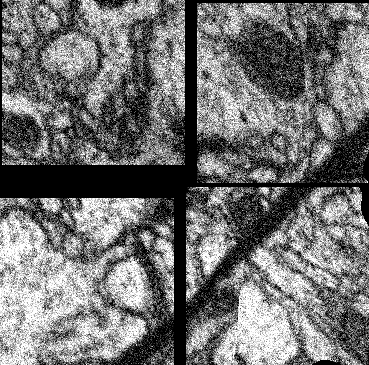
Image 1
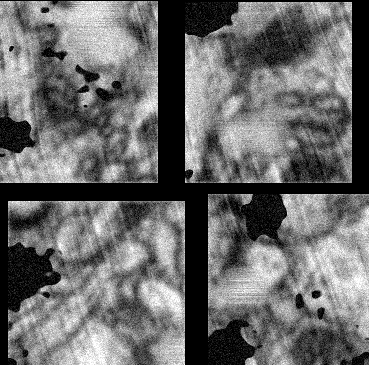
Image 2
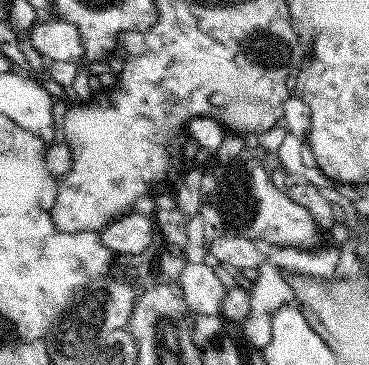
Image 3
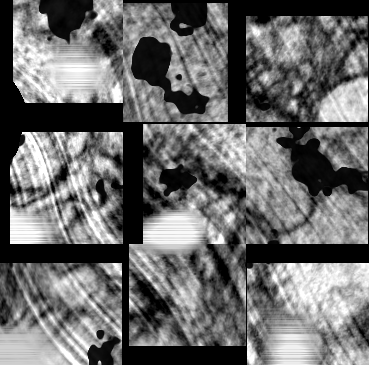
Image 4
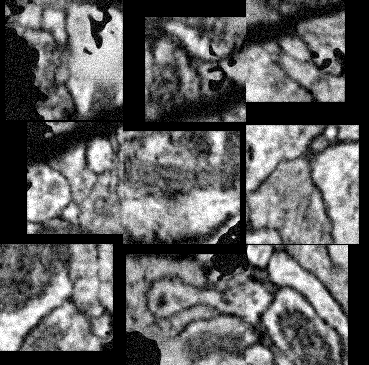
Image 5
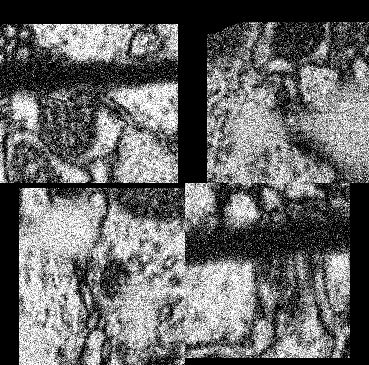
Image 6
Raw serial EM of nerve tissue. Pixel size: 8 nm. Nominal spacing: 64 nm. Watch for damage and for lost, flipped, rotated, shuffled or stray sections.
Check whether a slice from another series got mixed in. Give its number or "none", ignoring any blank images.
5

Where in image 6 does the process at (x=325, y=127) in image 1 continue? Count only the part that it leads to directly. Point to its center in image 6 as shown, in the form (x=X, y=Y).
(x=91, y=359)

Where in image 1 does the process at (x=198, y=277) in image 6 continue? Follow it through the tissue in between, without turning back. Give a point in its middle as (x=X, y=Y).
(x=253, y=325)

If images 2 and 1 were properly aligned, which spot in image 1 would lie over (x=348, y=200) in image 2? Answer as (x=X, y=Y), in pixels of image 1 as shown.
(x=58, y=224)

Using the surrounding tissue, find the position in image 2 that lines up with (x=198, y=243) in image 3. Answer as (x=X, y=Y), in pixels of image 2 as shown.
(x=160, y=254)

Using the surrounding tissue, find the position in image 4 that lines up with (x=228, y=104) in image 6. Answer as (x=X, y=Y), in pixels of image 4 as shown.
(x=175, y=64)

